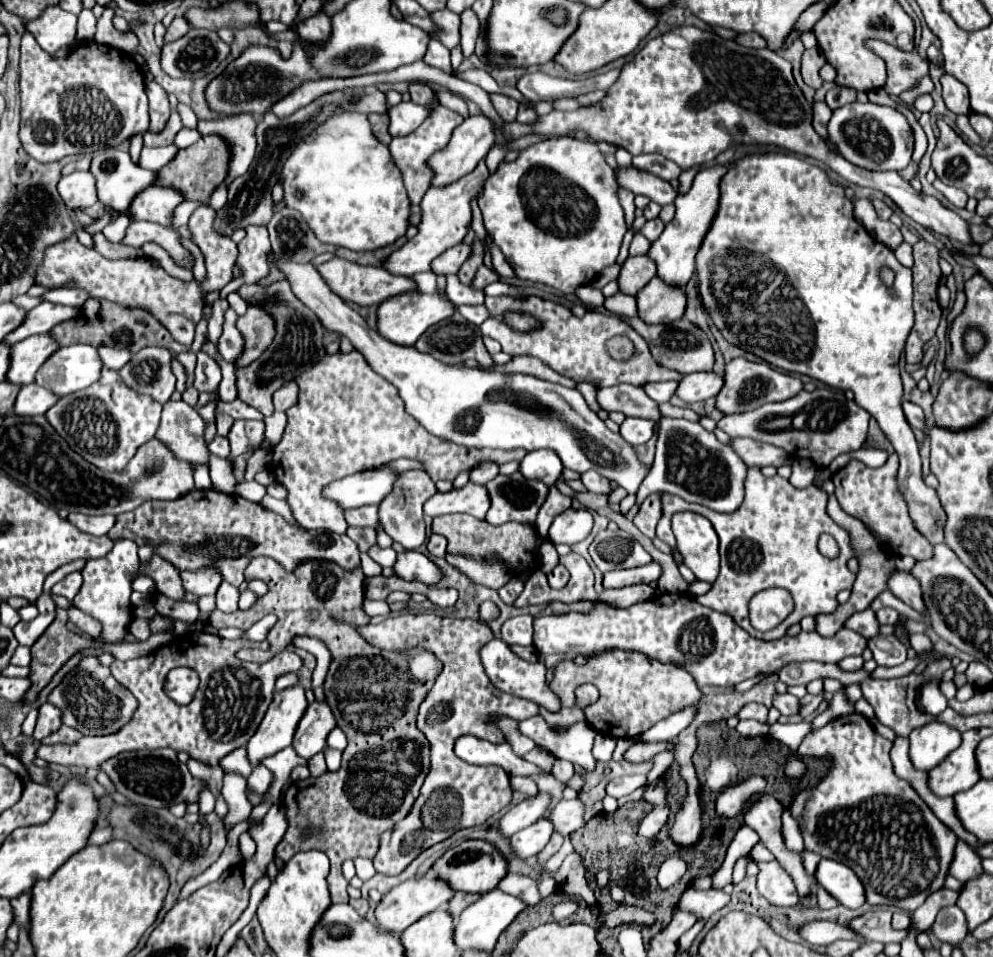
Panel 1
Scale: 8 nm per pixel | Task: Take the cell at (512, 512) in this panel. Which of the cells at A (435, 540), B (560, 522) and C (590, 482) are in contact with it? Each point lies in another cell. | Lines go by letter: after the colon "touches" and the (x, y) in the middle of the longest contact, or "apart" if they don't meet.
A: apart
B: apart
C: apart

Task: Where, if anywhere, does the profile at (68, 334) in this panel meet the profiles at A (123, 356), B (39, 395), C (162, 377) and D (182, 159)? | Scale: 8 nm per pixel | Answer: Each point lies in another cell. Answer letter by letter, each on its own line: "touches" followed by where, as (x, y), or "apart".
A: touches (116, 347)
B: apart
C: touches (155, 346)
D: apart

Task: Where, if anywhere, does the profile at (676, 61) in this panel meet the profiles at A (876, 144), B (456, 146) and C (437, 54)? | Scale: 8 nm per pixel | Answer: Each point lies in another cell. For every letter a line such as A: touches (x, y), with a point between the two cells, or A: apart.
A: touches (863, 168)
B: touches (489, 119)
C: touches (436, 68)

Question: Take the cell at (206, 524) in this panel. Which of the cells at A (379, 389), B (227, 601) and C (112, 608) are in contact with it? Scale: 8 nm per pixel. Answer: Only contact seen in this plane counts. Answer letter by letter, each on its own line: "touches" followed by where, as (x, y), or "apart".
A: touches (322, 529)
B: touches (230, 583)
C: touches (129, 539)

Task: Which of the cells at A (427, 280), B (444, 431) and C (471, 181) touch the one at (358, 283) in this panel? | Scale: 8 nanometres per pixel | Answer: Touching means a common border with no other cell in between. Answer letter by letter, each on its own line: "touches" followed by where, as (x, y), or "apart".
A: touches (415, 282)
B: touches (329, 287)
C: touches (393, 274)

